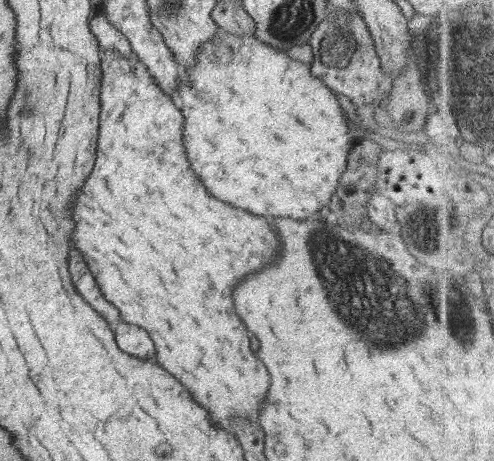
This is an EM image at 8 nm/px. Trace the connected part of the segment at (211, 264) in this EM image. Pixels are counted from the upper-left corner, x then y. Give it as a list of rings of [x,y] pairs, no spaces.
[[[102,51],[102,85],[100,87],[100,109],[101,123],[99,123],[99,147],[97,147],[97,161],[91,171],[91,175],[85,179],[81,193],[75,199],[73,205],[73,221],[75,231],[71,233],[71,241],[89,263],[91,273],[95,275],[97,283],[101,285],[101,291],[105,299],[109,300],[119,311],[123,322],[139,325],[145,330],[155,343],[155,363],[166,369],[173,377],[177,377],[183,385],[187,385],[189,393],[195,401],[199,401],[201,407],[205,407],[211,413],[211,421],[219,427],[229,427],[229,419],[233,417],[249,417],[251,413],[257,413],[261,407],[261,401],[265,399],[265,393],[269,389],[269,373],[265,365],[253,355],[251,351],[251,339],[249,331],[241,323],[241,319],[235,313],[231,291],[249,273],[255,273],[257,269],[269,265],[277,253],[279,253],[279,241],[277,235],[271,231],[271,225],[267,219],[257,217],[253,213],[241,211],[237,207],[231,207],[213,195],[203,187],[203,183],[193,173],[193,168],[188,160],[187,152],[183,143],[182,127],[184,126],[184,115],[176,100],[168,96],[159,86],[156,85],[154,77],[149,73],[146,65],[135,55],[121,55],[117,51]]]

